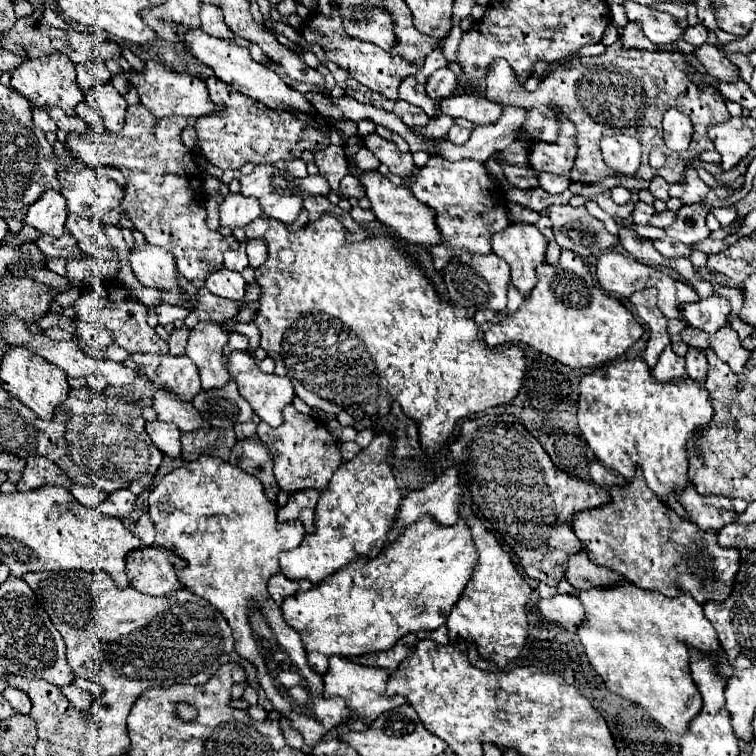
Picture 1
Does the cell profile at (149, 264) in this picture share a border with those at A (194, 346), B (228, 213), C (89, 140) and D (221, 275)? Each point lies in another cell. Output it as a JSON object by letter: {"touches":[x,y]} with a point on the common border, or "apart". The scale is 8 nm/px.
{"A":"apart","B":"apart","C":{"touches":[168,251]},"D":"apart"}

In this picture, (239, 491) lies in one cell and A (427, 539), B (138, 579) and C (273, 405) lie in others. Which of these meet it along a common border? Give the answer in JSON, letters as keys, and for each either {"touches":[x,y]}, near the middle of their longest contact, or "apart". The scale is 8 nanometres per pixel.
{"A":{"touches":[300,639]},"B":{"touches":[178,555]},"C":"apart"}

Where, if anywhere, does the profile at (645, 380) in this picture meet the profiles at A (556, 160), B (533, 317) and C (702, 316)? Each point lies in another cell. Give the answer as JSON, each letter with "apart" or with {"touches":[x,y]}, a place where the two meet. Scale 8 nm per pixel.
{"A":"apart","B":{"touches":[604,363]},"C":"apart"}

